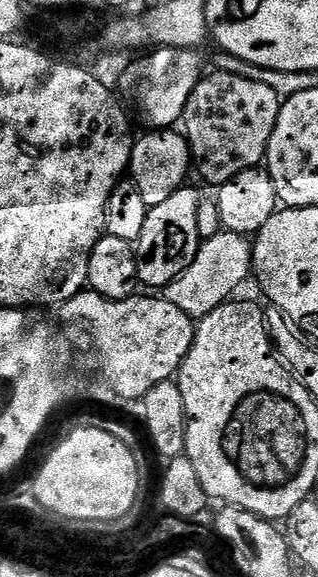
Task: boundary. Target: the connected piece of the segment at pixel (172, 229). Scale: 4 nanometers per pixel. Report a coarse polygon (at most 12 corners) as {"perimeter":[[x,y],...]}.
{"perimeter":[[201,194],[150,207],[133,243],[142,285],[164,288],[200,248]]}

